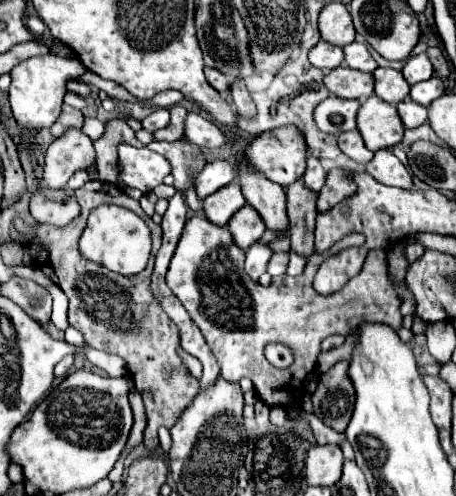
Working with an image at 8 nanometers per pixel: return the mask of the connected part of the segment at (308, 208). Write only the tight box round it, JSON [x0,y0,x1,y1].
[288,181,318,257]

